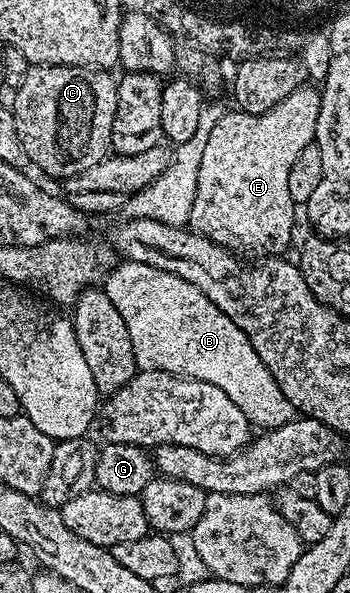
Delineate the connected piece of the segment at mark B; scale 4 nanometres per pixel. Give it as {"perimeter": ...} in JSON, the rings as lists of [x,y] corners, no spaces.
{"perimeter":[[[119,261],[115,268],[108,270],[105,275],[105,282],[102,284],[104,293],[113,301],[117,313],[125,320],[125,326],[129,328],[129,341],[133,341],[133,357],[136,368],[140,371],[164,371],[170,375],[177,375],[180,379],[196,379],[205,381],[209,385],[217,385],[228,395],[229,401],[245,413],[245,417],[256,428],[270,429],[280,427],[296,418],[297,412],[289,397],[281,393],[277,381],[273,381],[273,373],[265,369],[265,361],[257,357],[257,349],[249,345],[249,337],[225,317],[189,281],[177,277],[173,273],[165,273],[161,269],[153,269],[153,265],[141,265],[140,263],[129,263]]]}

